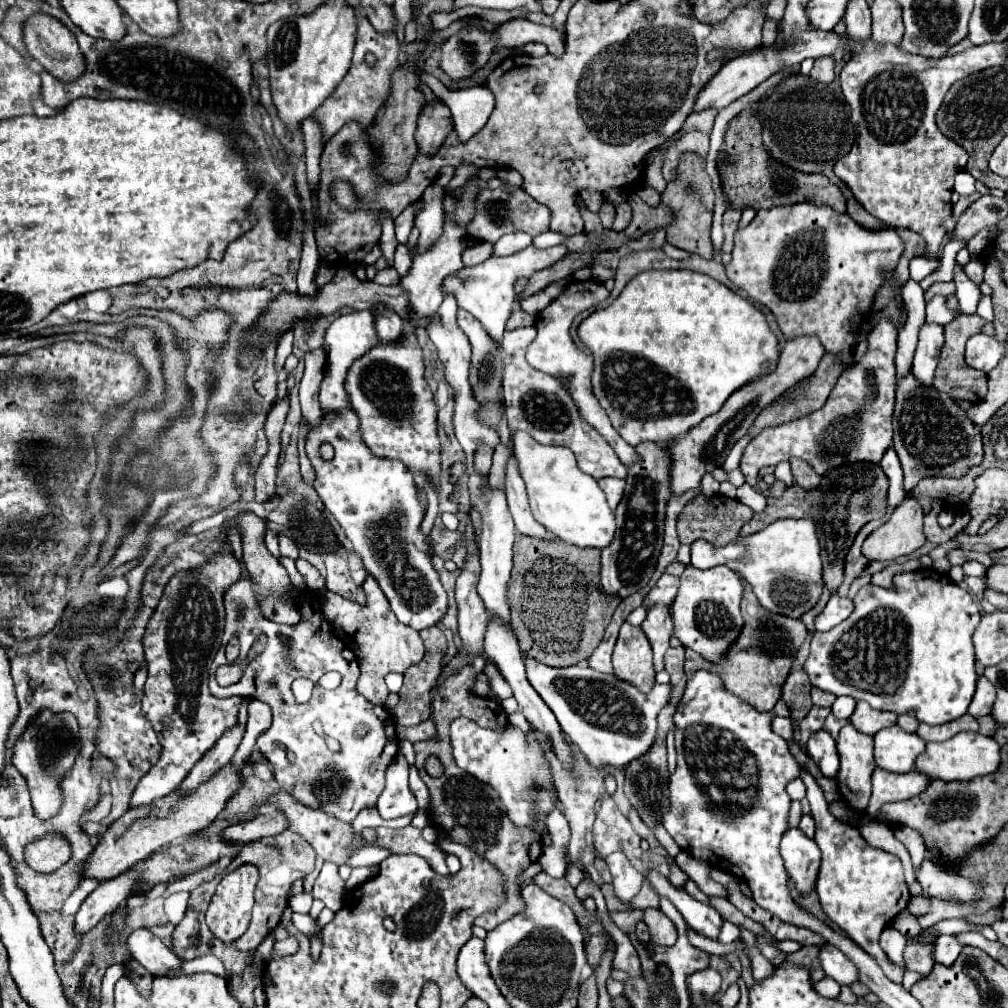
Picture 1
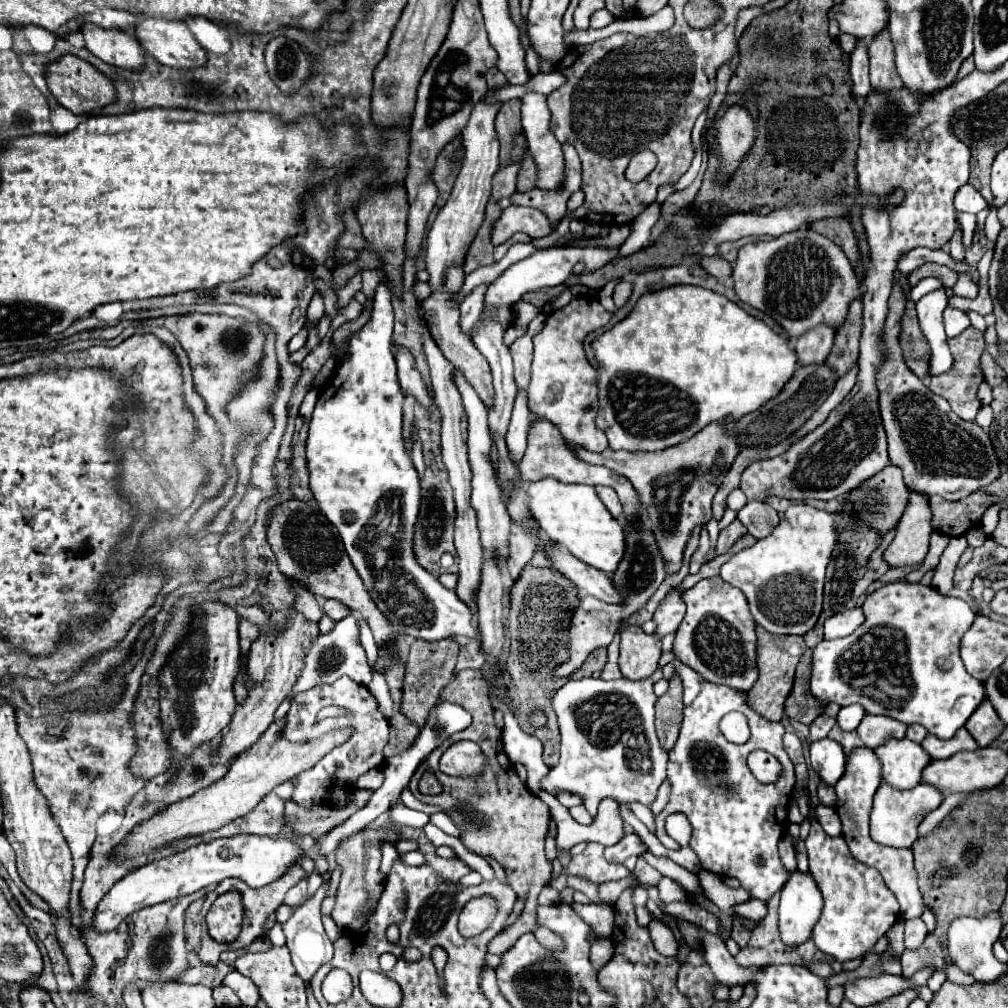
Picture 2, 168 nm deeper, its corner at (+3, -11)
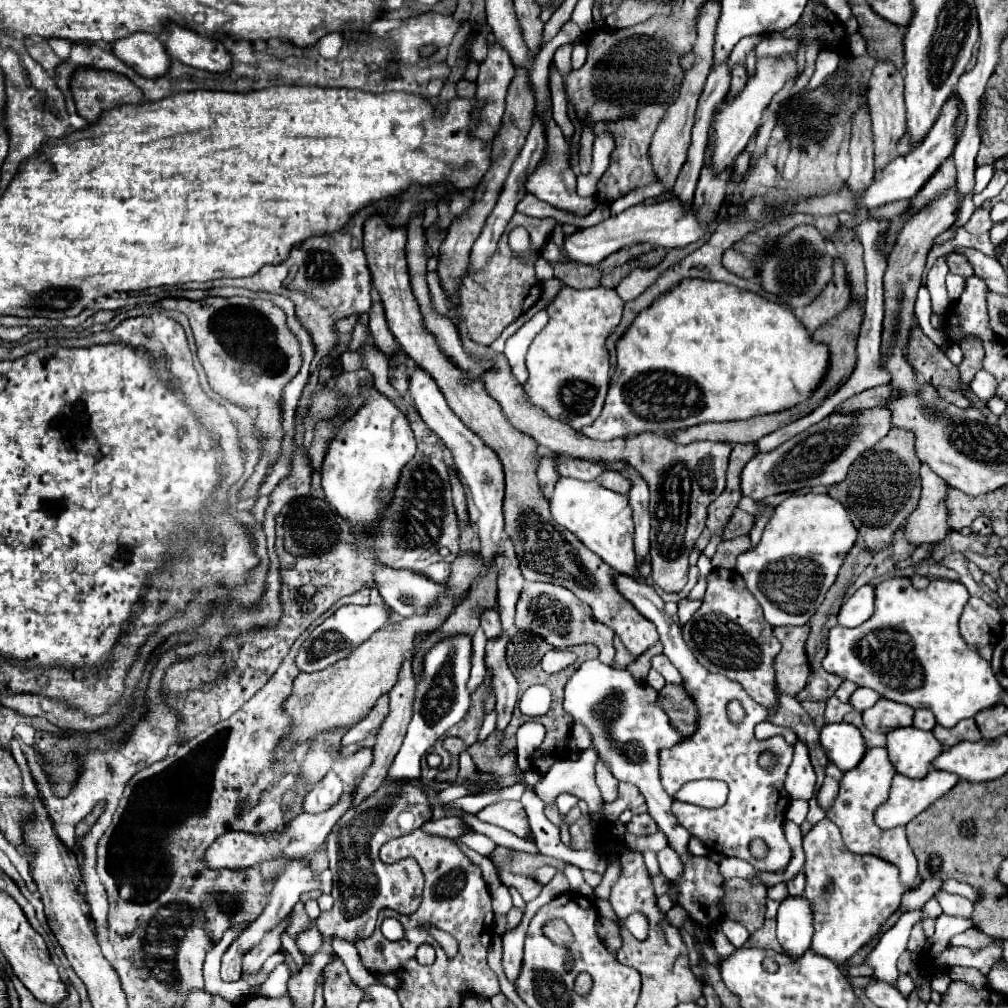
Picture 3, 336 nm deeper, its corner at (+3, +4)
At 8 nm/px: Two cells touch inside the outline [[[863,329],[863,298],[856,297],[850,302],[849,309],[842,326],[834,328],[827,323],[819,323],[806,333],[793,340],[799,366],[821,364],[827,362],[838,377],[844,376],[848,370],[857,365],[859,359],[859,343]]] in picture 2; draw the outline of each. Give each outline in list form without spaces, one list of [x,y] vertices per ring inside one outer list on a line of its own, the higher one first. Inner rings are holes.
[[[856,297],[850,302],[849,309],[842,326],[837,327],[834,346],[826,358],[827,364],[838,377],[844,376],[848,370],[857,365],[859,359],[859,343],[863,329],[863,298]]]
[[[819,323],[793,340],[799,366],[826,362],[834,346],[836,328],[827,323]]]

